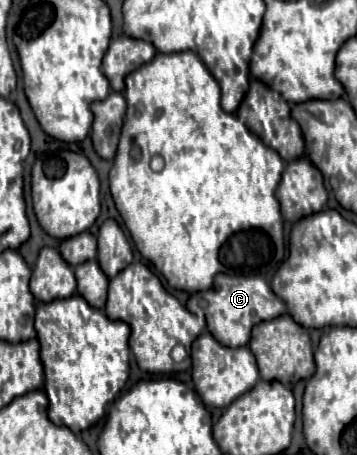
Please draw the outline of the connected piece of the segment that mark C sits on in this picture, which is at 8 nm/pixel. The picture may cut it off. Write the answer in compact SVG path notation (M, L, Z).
M220 273L216 277L214 287L194 293L190 296L186 306L192 313L197 313L197 305L204 307L204 317L206 317L206 327L224 347L242 347L250 339L250 331L256 323L276 319L286 311L286 305L280 297L274 295L270 285L262 277L234 277Z

